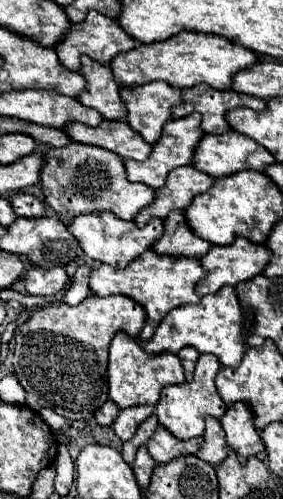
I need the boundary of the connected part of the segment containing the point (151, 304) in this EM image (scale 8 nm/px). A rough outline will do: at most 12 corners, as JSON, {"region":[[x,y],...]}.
{"region":[[145,250],[127,268],[99,264],[95,296],[123,294],[147,312],[147,342],[169,310],[197,304],[197,258]]}

